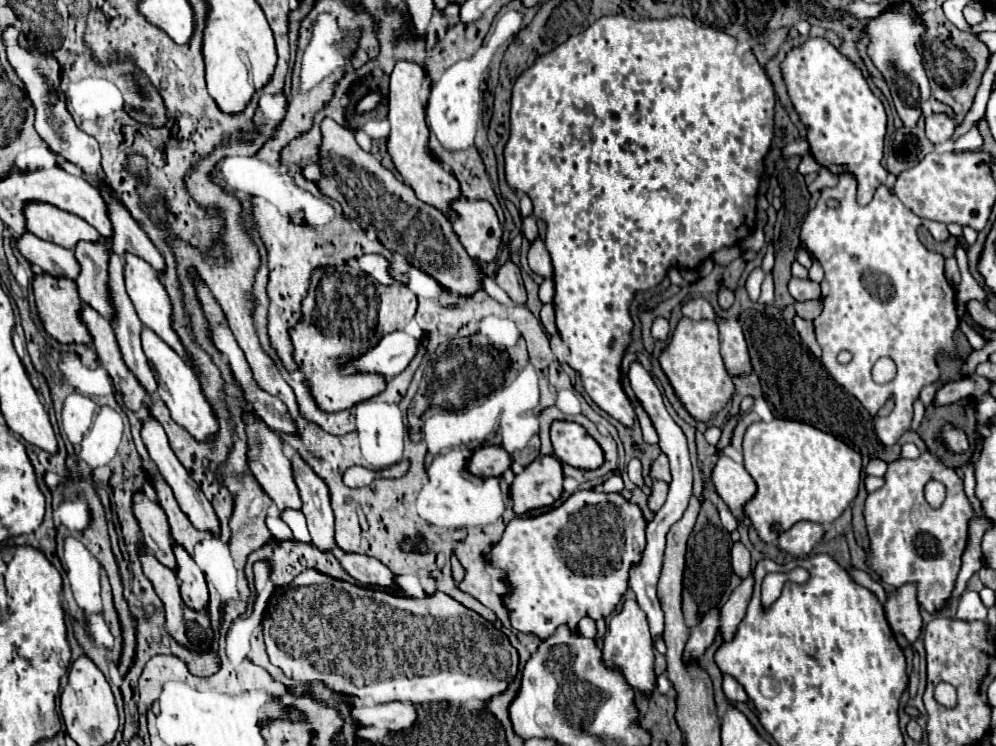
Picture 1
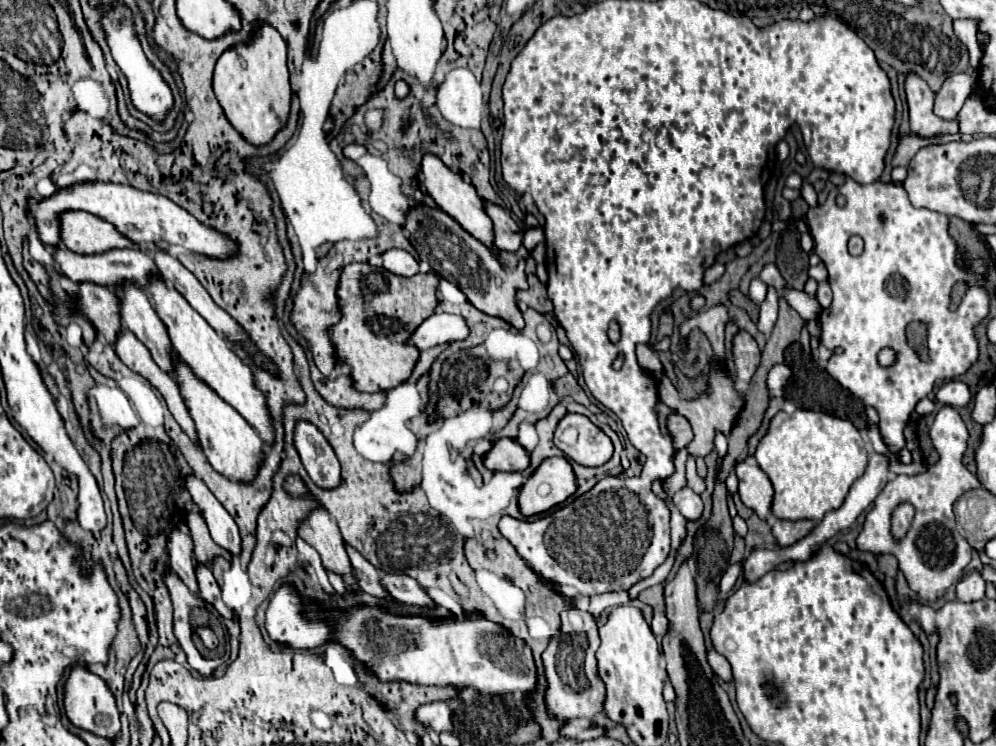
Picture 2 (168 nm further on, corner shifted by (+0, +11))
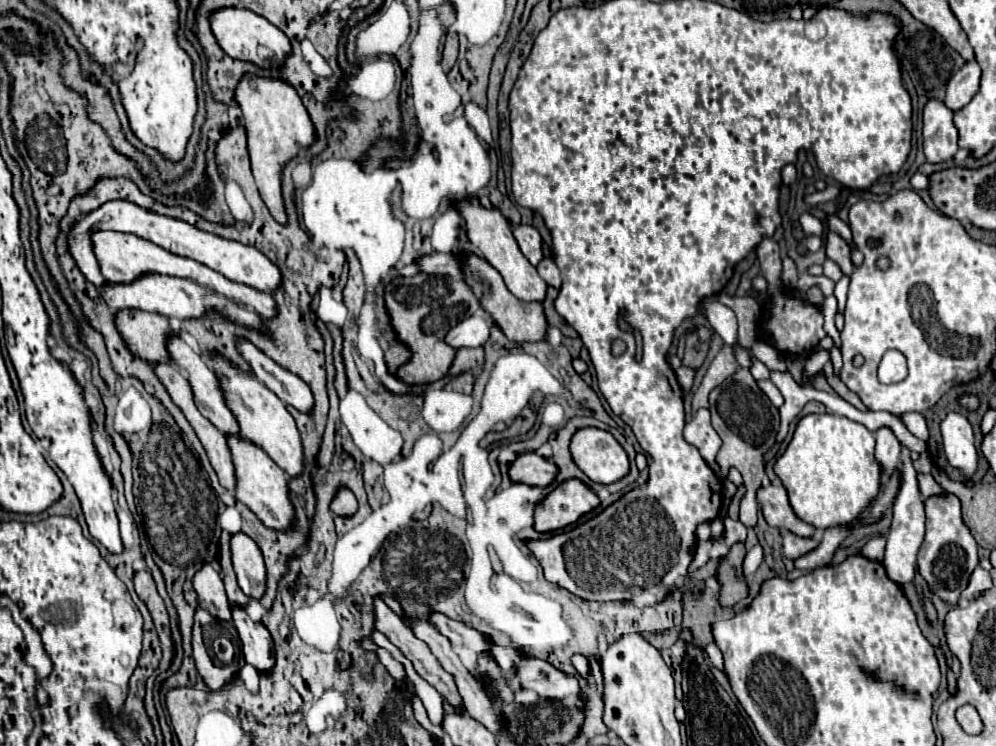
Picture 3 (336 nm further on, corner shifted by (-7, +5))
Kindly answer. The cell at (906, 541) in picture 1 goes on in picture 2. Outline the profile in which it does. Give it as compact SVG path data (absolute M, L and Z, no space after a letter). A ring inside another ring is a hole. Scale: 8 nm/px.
M942 406L935 415L934 424L930 428L930 438L940 458L934 466L928 466L926 472L916 476L896 476L890 480L884 490L876 496L874 506L866 514L864 528L856 538L858 550L864 552L890 552L898 558L898 568L904 572L908 586L924 600L934 602L946 594L946 590L956 584L962 576L962 570L970 564L972 548L970 544L956 532L956 520L952 506L954 502L968 490L976 490L980 486L978 478L966 470L962 464L962 456L966 452L968 430L962 422L960 414L952 406ZM908 502L914 506L916 514L904 538L896 540L892 532L888 532L888 524L892 524L892 512L898 504Z

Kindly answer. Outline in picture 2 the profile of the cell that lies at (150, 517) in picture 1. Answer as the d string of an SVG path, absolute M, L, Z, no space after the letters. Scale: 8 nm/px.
M172 528L172 532L168 532L168 556L170 556L170 570L174 570L182 582L196 594L198 586L196 586L196 574L194 574L194 566L196 566L196 558L192 552L192 538L188 530L182 528Z

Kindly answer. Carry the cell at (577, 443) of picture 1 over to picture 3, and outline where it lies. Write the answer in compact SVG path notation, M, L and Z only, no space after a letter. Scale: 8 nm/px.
M599 428L577 430L571 440L575 464L599 484L611 484L629 474L629 458L611 432Z

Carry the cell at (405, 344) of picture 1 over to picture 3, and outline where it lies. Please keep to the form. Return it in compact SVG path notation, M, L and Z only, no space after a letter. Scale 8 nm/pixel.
M487 314L485 316L471 316L471 318L459 322L455 328L451 328L445 340L453 348L483 346L489 338L489 326L491 324L493 324L493 320Z

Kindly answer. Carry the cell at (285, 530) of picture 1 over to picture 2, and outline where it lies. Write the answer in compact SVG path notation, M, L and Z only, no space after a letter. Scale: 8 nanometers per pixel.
M296 538L296 550L298 550L300 560L308 562L308 564L314 568L314 572L316 572L318 582L322 584L322 588L324 588L328 594L334 594L334 588L330 586L330 582L328 582L328 574L326 574L326 570L324 570L324 566L322 566L320 554L318 554L308 542L304 542L302 538Z

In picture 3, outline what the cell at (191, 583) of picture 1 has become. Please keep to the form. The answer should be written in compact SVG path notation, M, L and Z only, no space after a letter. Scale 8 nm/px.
M239 606L233 608L233 624L243 642L243 654L247 664L251 664L259 672L271 670L271 666L275 666L275 656L269 630L261 622L253 622Z

